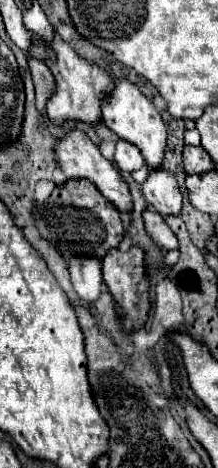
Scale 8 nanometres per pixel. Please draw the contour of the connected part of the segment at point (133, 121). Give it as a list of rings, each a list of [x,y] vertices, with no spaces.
[[[121,79],[115,89],[103,99],[103,121],[105,125],[115,131],[121,139],[137,145],[147,161],[149,169],[157,169],[163,163],[163,147],[165,147],[165,123],[161,119],[161,115],[157,113],[157,109],[153,107],[153,103],[137,89],[135,83]]]

